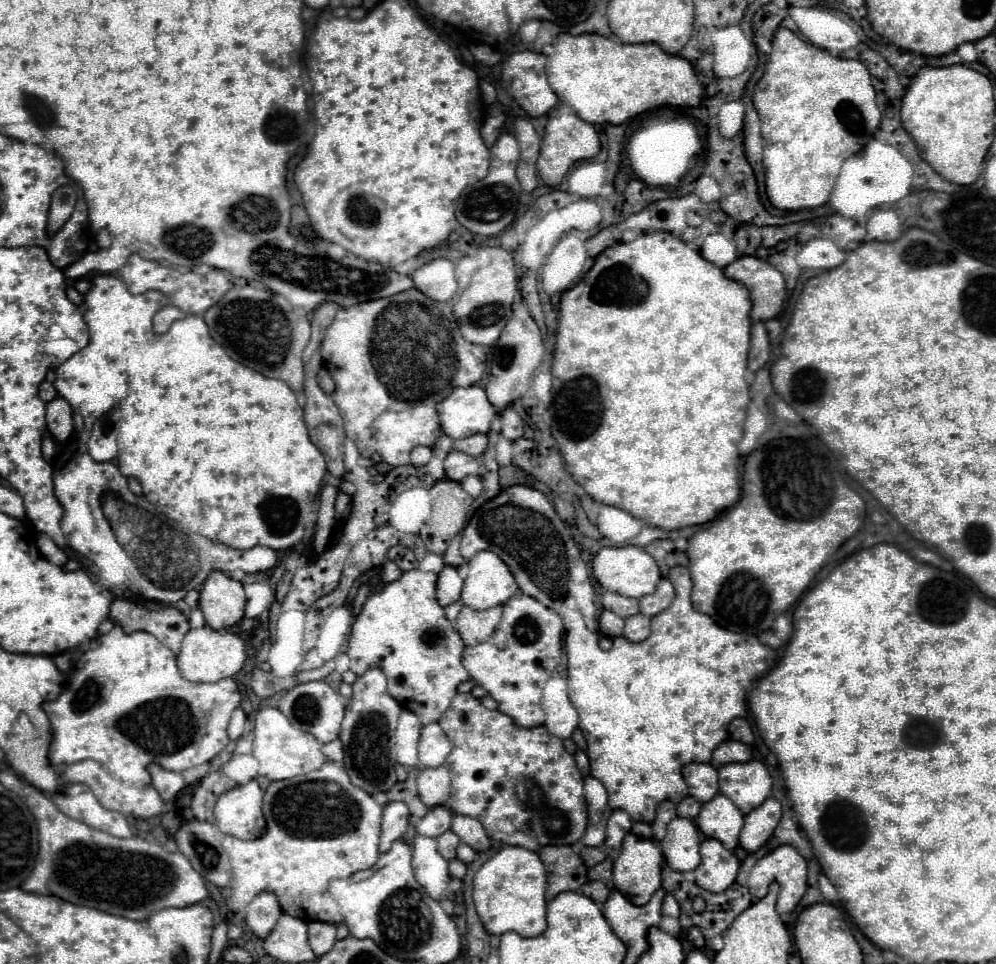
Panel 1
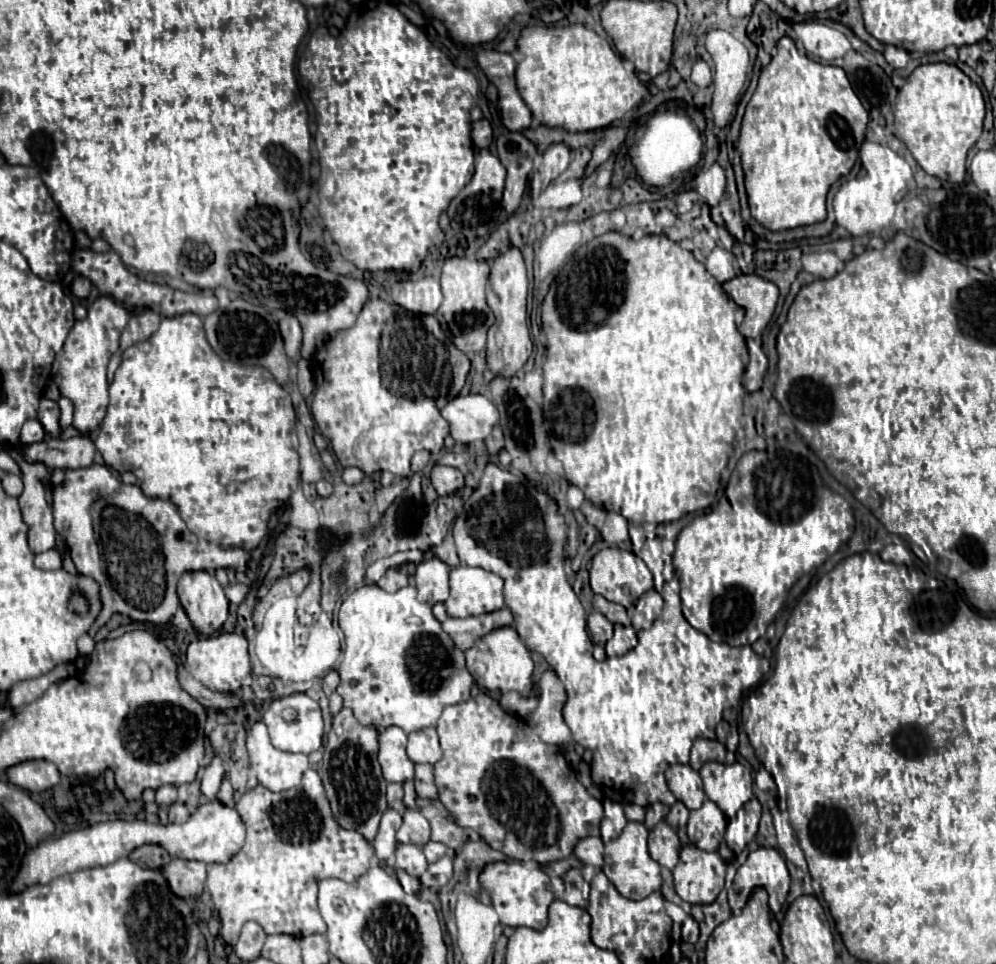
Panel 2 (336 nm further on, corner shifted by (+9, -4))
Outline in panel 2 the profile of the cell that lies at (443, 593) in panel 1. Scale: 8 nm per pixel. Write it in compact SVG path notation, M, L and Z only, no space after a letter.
M436 556L432 560L420 562L414 574L418 600L430 606L444 602L448 598L448 572L450 568Z

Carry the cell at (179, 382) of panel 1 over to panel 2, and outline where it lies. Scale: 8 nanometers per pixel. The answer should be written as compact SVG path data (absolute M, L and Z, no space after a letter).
M76 250L72 256L72 270L90 278L100 294L112 296L114 302L118 300L128 308L150 308L163 316L150 340L138 342L122 352L122 362L114 374L108 412L94 440L110 468L116 472L134 472L146 496L170 500L190 532L198 538L220 546L238 546L246 552L254 550L268 532L268 522L264 518L264 506L268 502L286 502L288 496L300 488L304 498L314 506L314 500L319 497L315 486L323 478L323 464L312 440L314 433L301 433L305 422L312 418L306 401L296 404L297 400L293 401L284 392L266 368L224 362L210 348L200 316L208 316L216 310L214 296L144 282L126 270L114 250L104 254Z

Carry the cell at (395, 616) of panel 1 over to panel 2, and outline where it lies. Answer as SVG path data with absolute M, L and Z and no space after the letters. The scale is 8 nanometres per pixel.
M376 584L362 586L342 602L338 624L344 632L346 650L338 668L340 686L336 692L344 698L344 706L354 712L360 724L374 726L378 732L386 730L388 726L400 726L406 734L410 734L428 726L436 726L446 706L470 698L474 680L466 670L464 652L458 650L452 638L440 628L430 604L416 600L414 586L400 588L392 594L378 588Z

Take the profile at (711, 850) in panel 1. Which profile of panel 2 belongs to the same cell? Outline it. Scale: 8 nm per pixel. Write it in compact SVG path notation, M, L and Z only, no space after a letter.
M696 846L680 848L680 860L672 870L674 890L676 894L690 904L712 904L720 890L724 888L727 863L720 858L718 852L704 852Z

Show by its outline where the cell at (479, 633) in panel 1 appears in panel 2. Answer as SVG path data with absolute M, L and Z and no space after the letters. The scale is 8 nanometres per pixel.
M508 608L472 616L472 618L446 618L442 630L454 640L460 650L468 650L478 638L486 636L492 628L514 626L514 616Z

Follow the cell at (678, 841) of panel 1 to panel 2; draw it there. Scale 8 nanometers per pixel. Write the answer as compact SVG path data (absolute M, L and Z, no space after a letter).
M660 820L648 836L648 850L650 856L664 868L672 870L678 864L678 850L680 850L680 840L676 832L666 824L666 820Z

